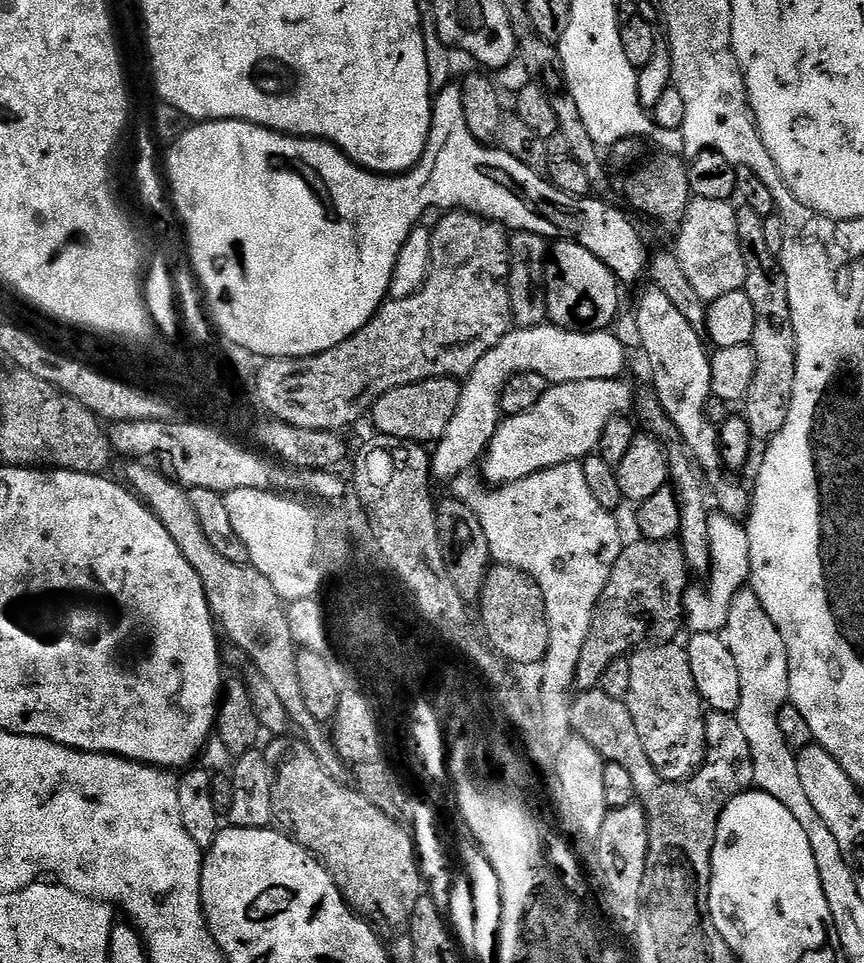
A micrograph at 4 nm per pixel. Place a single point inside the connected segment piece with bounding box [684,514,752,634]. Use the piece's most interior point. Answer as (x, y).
(705, 610)

